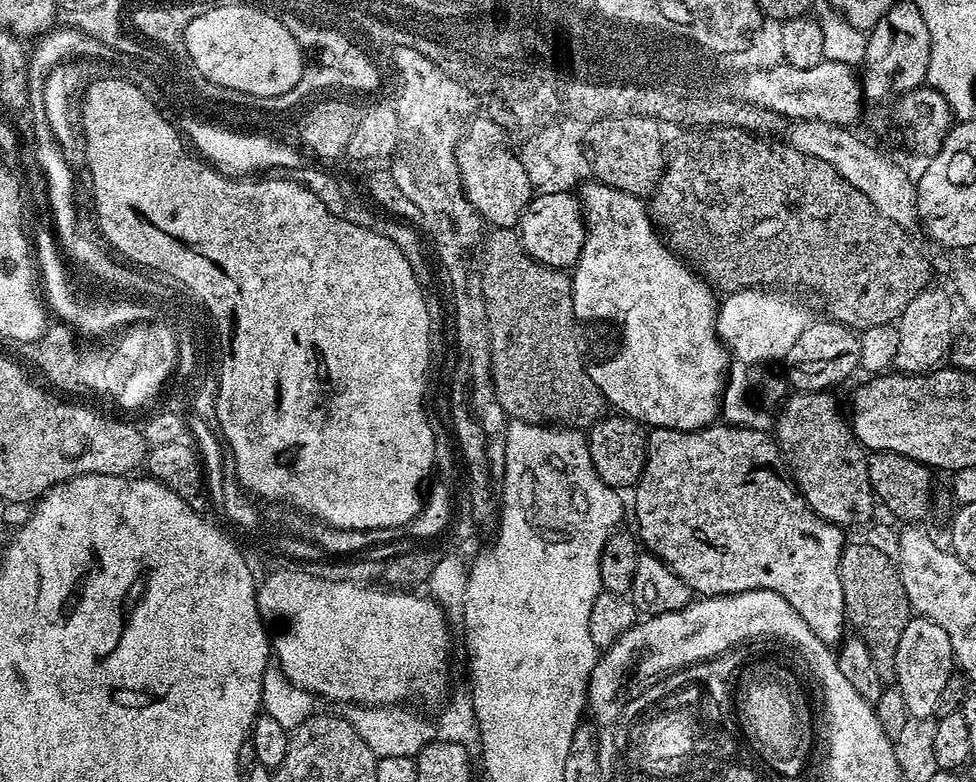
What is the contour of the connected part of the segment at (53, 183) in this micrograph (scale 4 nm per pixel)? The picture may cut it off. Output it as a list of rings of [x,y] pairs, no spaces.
[[[57,26],[49,32],[45,32],[35,41],[36,46],[31,47],[30,63],[28,66],[28,103],[29,113],[32,112],[34,122],[34,138],[36,146],[32,150],[33,157],[36,158],[41,170],[45,176],[46,188],[48,192],[48,205],[50,218],[54,227],[54,234],[59,241],[61,251],[66,255],[69,250],[74,249],[74,243],[79,239],[80,234],[76,228],[78,212],[76,210],[76,200],[74,198],[74,174],[69,164],[70,160],[62,151],[46,116],[44,108],[44,88],[50,71],[60,63],[73,58],[102,58],[106,52],[109,52],[109,45],[104,44],[94,37],[88,35],[77,26]]]

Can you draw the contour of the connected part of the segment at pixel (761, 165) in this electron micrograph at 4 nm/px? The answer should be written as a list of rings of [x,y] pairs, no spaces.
[[[709,127],[707,130],[693,131],[686,137],[676,149],[671,149],[664,165],[664,175],[660,183],[656,185],[656,191],[650,197],[650,215],[657,227],[662,230],[663,239],[673,252],[679,254],[689,265],[695,266],[700,275],[712,285],[713,289],[721,293],[741,292],[744,288],[760,286],[776,286],[781,280],[788,284],[805,284],[812,292],[817,292],[824,299],[828,307],[827,315],[840,324],[846,324],[853,330],[863,330],[870,326],[882,326],[891,324],[900,319],[902,310],[910,301],[922,291],[929,287],[932,276],[932,264],[928,256],[916,245],[916,240],[911,236],[909,229],[903,224],[894,222],[882,214],[882,210],[875,208],[858,190],[858,186],[850,186],[846,178],[830,166],[830,162],[824,162],[822,158],[814,158],[810,154],[800,152],[783,143],[771,144],[768,138],[734,127]]]

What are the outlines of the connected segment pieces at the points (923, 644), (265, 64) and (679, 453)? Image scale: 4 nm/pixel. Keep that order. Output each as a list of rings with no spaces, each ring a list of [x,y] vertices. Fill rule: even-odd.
[[[913,615],[906,630],[902,630],[896,655],[895,687],[900,689],[902,698],[905,699],[909,717],[926,719],[936,716],[942,690],[946,690],[953,679],[952,668],[954,672],[954,657],[946,630],[938,626],[938,622],[928,620],[925,616]]]
[[[220,4],[209,7],[208,12],[200,14],[198,18],[194,18],[186,26],[183,43],[183,51],[189,60],[194,62],[194,66],[198,68],[205,75],[206,79],[221,86],[229,88],[232,92],[243,92],[245,96],[276,96],[286,94],[291,88],[295,86],[300,78],[302,78],[303,70],[306,65],[306,52],[301,48],[300,44],[294,38],[294,34],[290,34],[290,30],[286,30],[283,19],[279,15],[271,16],[268,12],[263,12],[260,8],[251,8],[248,4]]]
[[[713,422],[707,428],[699,428],[693,432],[683,432],[673,428],[653,428],[648,432],[648,461],[644,463],[644,469],[640,479],[634,485],[636,492],[636,524],[638,539],[651,555],[657,556],[661,562],[668,565],[682,582],[686,582],[693,593],[701,597],[709,596],[737,596],[739,592],[749,592],[765,588],[771,592],[777,592],[814,630],[822,642],[830,646],[836,646],[845,639],[844,624],[846,628],[846,613],[844,610],[844,595],[842,594],[842,578],[840,577],[840,559],[846,547],[844,540],[845,529],[838,524],[832,524],[829,520],[823,520],[813,508],[804,501],[799,487],[784,459],[779,443],[769,433],[760,432],[757,429],[736,427],[725,422]]]

